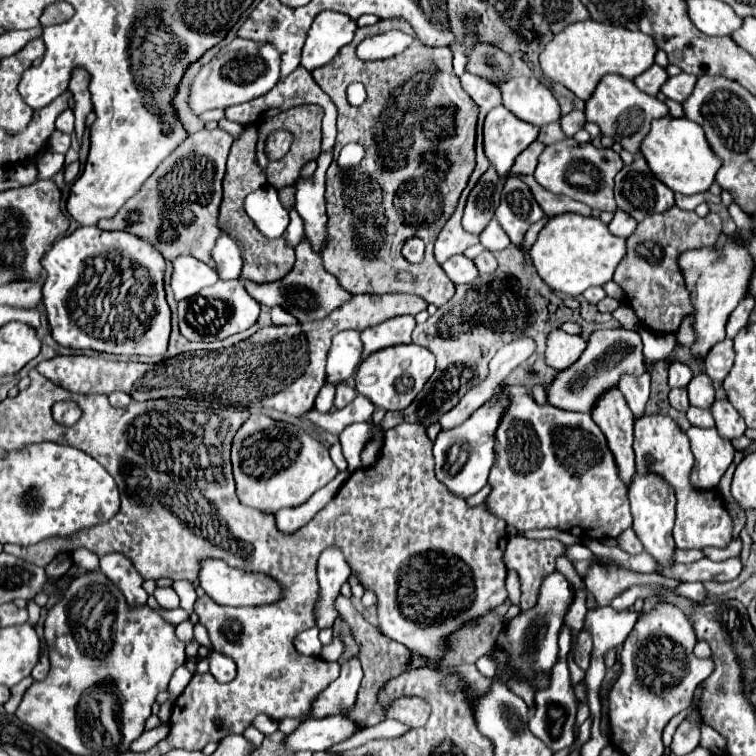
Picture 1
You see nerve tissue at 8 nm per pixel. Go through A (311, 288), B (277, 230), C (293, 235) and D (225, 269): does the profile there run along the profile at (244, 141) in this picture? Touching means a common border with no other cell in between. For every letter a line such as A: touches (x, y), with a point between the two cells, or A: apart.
A: touches (272, 280)
B: touches (252, 219)
C: touches (289, 242)
D: touches (240, 248)

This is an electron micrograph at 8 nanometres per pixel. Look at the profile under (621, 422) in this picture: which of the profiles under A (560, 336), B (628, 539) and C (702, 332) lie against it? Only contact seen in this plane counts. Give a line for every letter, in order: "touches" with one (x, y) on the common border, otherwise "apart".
A: apart
B: apart
C: apart

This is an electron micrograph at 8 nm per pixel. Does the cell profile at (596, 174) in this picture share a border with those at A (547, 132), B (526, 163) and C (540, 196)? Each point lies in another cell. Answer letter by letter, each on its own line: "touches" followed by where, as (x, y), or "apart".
A: touches (557, 142)
B: touches (537, 160)
C: touches (563, 194)

